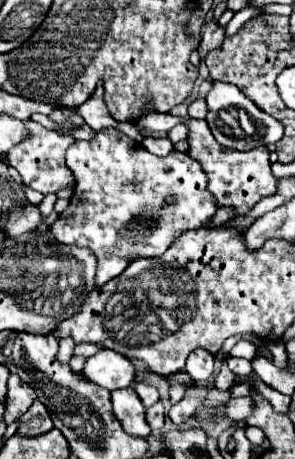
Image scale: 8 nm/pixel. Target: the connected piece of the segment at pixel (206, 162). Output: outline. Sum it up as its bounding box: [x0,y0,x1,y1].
[138,112,278,218]

